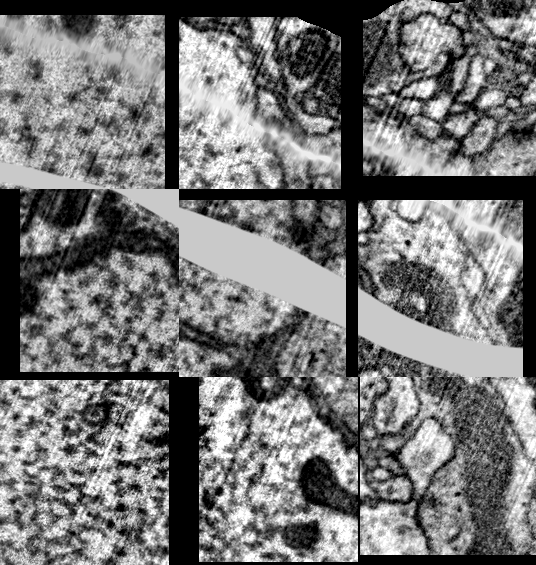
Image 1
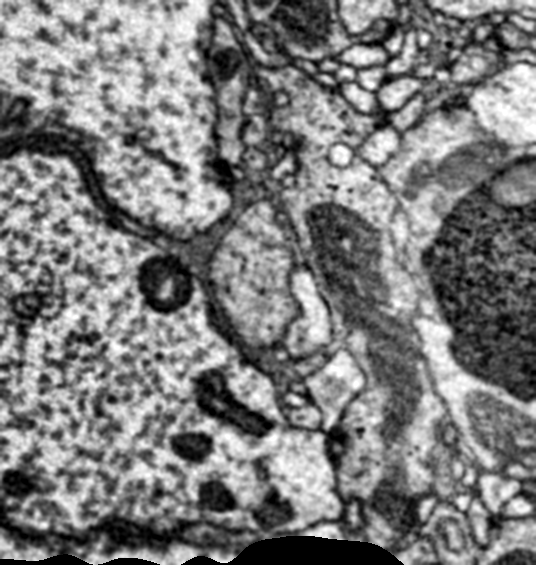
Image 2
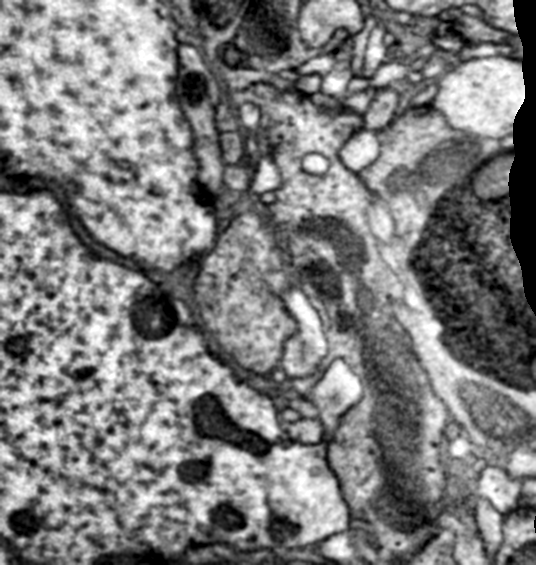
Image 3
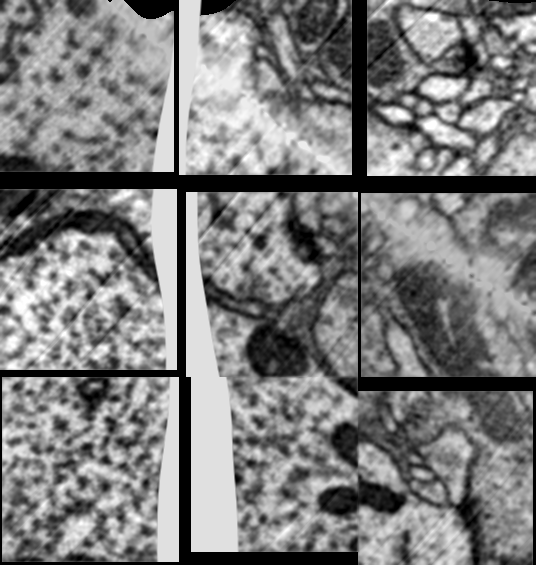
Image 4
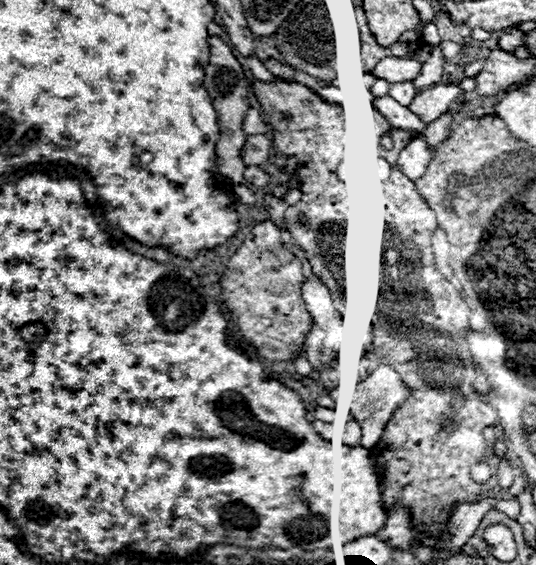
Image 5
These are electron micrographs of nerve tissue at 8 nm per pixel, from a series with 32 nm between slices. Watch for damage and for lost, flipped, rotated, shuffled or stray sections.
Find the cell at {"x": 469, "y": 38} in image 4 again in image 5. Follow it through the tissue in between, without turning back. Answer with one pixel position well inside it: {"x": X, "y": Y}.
{"x": 426, "y": 12}

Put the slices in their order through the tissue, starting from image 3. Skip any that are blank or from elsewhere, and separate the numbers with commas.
3, 1, 2, 5, 4

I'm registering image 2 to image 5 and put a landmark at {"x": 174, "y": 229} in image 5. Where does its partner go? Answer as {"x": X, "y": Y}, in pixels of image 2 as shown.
{"x": 168, "y": 207}

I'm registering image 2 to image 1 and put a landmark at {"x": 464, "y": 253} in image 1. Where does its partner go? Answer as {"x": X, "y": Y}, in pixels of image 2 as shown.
{"x": 392, "y": 198}

